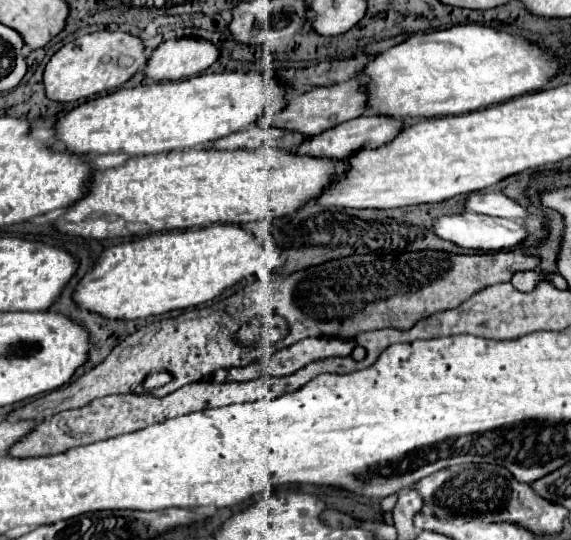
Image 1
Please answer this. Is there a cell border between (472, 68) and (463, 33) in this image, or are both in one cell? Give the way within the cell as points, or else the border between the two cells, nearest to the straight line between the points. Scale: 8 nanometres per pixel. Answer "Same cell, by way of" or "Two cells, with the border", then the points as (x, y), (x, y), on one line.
Same cell, by way of (469, 68), (466, 56)

